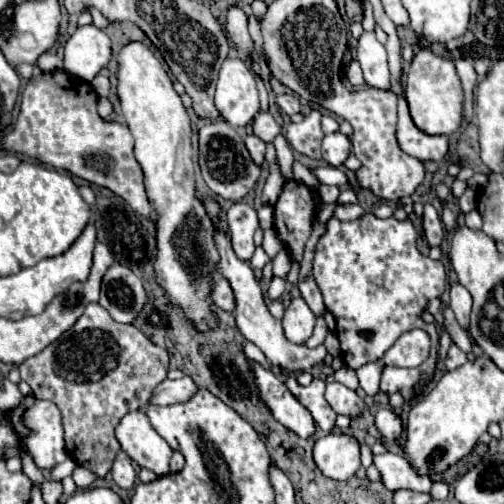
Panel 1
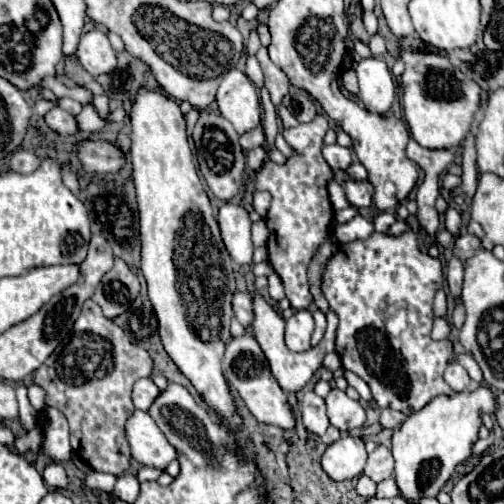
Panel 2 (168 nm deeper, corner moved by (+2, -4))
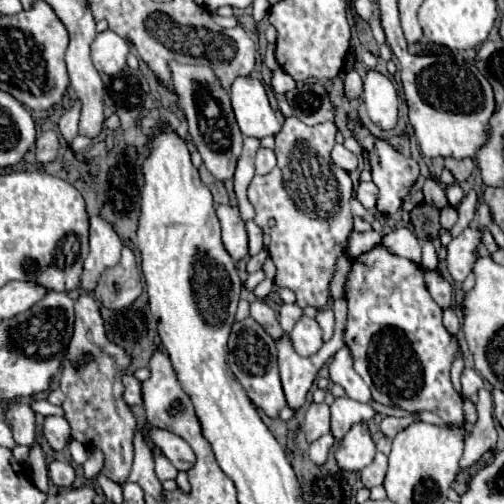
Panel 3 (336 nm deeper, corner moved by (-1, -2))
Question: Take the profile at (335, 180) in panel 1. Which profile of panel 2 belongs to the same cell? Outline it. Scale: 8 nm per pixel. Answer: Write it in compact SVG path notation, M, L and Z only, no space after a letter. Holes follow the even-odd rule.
M344 180L340 186L342 186L342 190L352 206L356 206L356 208L370 206L370 202L372 202L372 184L370 182Z

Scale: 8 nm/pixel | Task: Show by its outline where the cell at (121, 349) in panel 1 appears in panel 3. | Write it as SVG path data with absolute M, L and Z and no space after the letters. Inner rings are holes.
M81 292L75 300L75 332L61 364L61 390L65 392L65 418L71 424L71 436L89 450L101 448L105 454L103 476L115 484L125 484L133 464L133 434L137 430L135 414L121 402L121 374L131 362L129 354L105 336L105 324L99 306L89 292Z

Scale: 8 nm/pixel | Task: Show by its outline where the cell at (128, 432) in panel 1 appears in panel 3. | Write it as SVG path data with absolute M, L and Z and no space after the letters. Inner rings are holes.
M153 428L149 432L149 438L155 446L159 446L163 450L163 456L167 456L173 466L177 470L189 472L195 464L195 452L191 450L191 446L177 434L169 432L169 430L161 430L161 428Z

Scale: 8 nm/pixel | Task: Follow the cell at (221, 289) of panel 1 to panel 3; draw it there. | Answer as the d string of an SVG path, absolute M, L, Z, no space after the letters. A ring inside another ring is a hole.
M255 300L251 302L251 316L265 328L265 332L269 336L273 336L273 340L281 340L285 336L285 332L281 330L275 312L263 302L263 300Z

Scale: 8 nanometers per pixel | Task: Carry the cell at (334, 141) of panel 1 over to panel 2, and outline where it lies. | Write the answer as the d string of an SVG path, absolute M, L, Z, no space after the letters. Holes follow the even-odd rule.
M332 144L332 146L324 146L322 148L324 160L328 162L328 166L332 170L346 170L352 162L352 152L340 144Z

